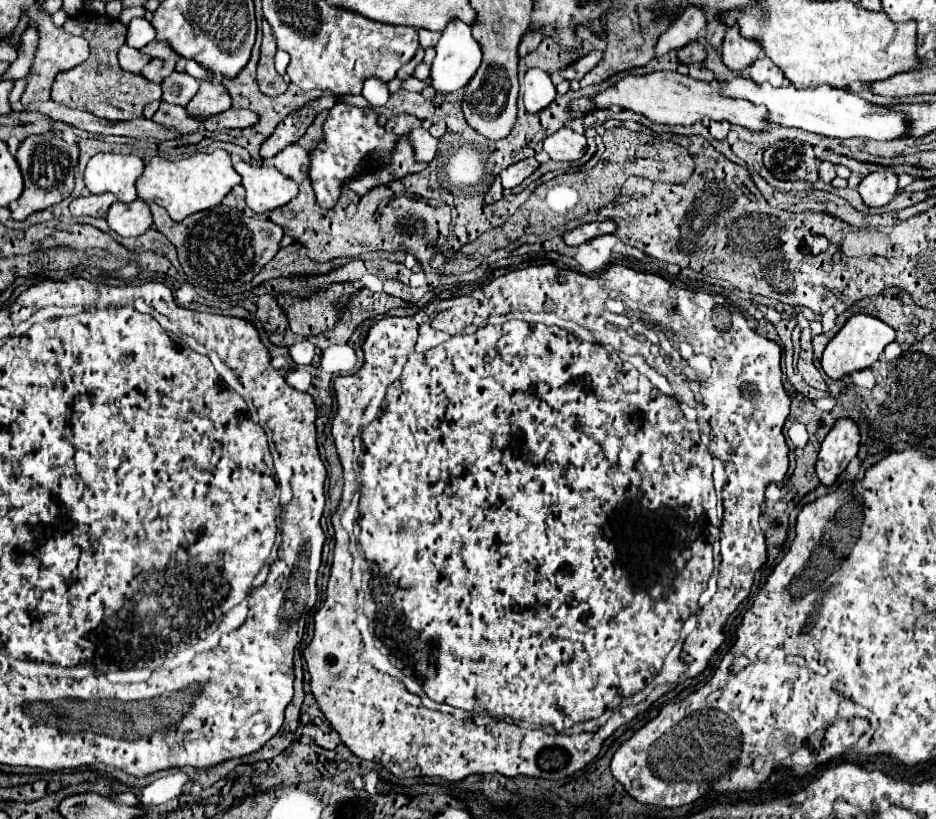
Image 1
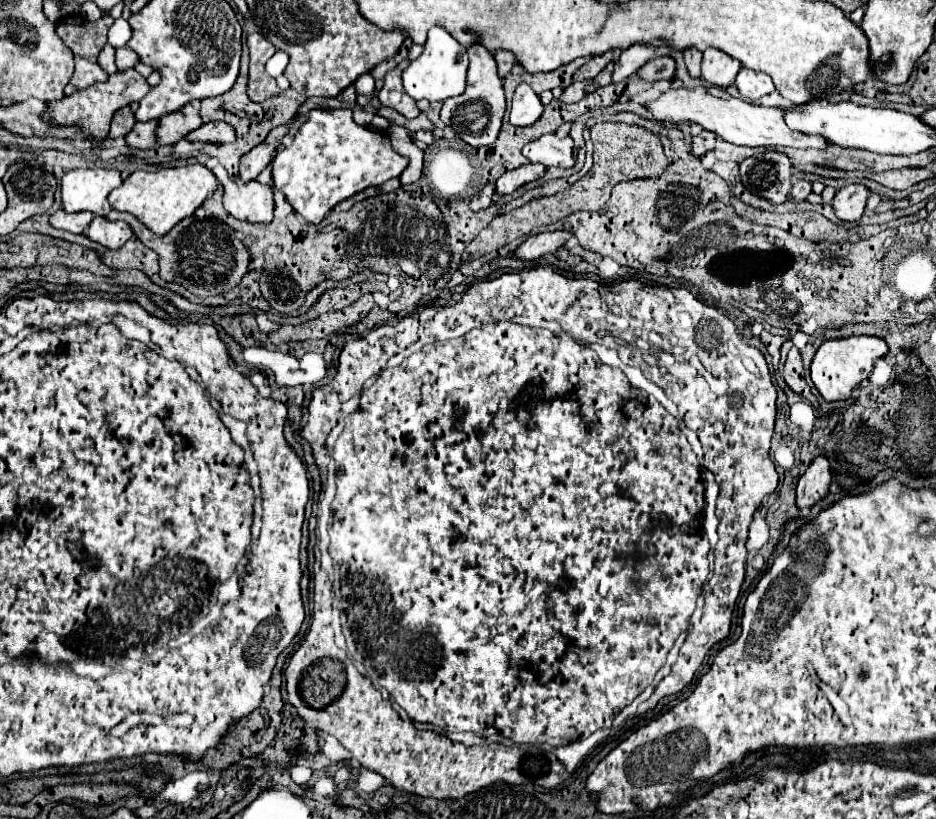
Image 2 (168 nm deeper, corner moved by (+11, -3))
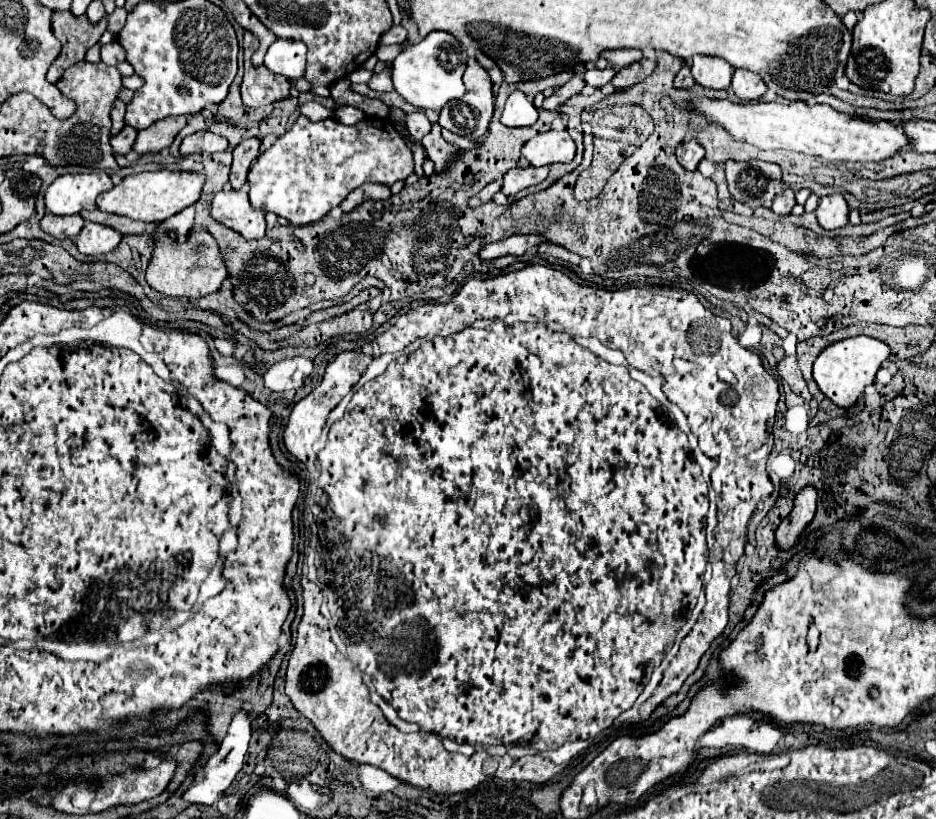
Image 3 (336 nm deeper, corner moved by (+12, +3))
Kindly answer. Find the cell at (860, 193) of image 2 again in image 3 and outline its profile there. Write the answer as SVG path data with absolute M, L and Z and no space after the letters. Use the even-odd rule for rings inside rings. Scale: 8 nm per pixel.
M840 193L822 197L814 213L816 213L818 225L826 231L844 227L848 223L848 205Z

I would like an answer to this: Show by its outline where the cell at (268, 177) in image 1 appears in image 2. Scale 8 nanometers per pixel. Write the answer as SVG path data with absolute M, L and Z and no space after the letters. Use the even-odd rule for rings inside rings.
M221 165L213 167L213 173L225 187L223 205L235 219L249 223L271 223L275 209L271 185L263 185L255 179L247 183L233 181Z

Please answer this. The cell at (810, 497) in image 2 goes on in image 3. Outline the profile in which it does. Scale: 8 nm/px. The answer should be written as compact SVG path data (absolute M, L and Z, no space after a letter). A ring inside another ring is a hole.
M804 487L798 493L798 497L794 499L792 513L776 529L776 547L780 551L788 551L798 543L802 531L810 525L810 521L814 517L816 499L818 499L818 495L812 487Z

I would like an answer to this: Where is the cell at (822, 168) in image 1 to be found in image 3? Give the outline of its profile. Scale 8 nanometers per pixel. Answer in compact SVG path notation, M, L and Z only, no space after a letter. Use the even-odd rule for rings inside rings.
M786 189L786 191L782 191L776 199L774 199L774 203L772 203L772 211L776 213L776 215L788 215L790 211L792 211L792 207L794 207L794 191L792 189Z

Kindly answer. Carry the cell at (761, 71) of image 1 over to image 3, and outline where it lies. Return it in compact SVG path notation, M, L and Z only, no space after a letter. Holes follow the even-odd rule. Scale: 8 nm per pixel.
M744 69L734 71L730 87L734 95L742 101L758 101L766 93L766 85L760 81L760 77Z

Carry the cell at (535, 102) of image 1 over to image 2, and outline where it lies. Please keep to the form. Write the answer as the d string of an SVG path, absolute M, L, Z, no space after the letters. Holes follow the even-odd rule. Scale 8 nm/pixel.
M521 83L515 89L515 95L511 101L511 117L509 117L511 125L517 125L517 127L533 125L541 117L541 113L543 113L543 105L539 95L527 83Z

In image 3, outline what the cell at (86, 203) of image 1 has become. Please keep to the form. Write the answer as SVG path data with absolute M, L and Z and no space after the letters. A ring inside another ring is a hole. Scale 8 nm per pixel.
M46 213L40 221L40 229L46 231L48 235L56 237L56 239L74 239L80 229L84 227L84 221L80 215L70 215L70 217L54 217L50 213Z

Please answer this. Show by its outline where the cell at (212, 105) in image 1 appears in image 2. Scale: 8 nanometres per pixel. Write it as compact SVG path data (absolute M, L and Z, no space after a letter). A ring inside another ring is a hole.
M187 103L187 107L181 107L179 111L173 111L171 115L163 115L163 119L159 119L157 141L161 145L173 145L201 125L203 119L199 115L199 109L193 103Z

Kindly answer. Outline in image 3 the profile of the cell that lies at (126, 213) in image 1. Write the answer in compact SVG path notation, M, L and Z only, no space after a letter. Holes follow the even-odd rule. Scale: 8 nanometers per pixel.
M84 223L82 231L74 239L78 251L82 255L104 255L118 247L122 235L114 229L98 223Z

